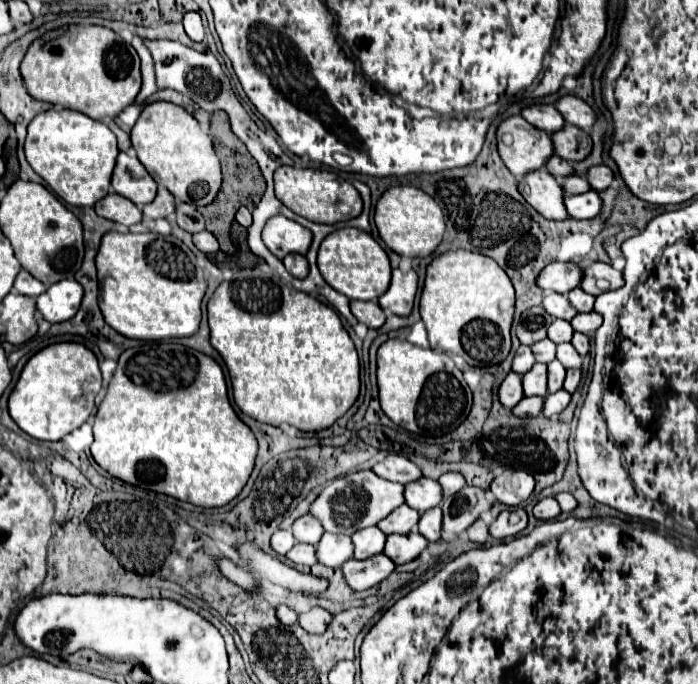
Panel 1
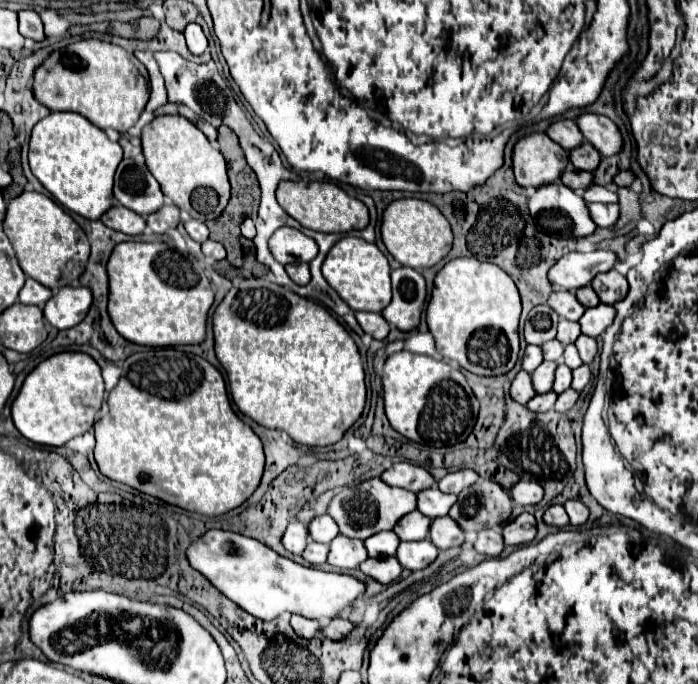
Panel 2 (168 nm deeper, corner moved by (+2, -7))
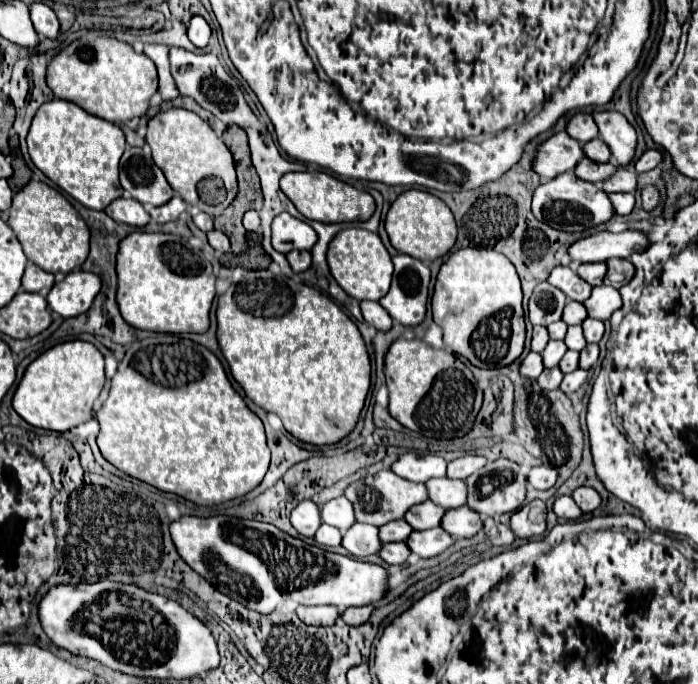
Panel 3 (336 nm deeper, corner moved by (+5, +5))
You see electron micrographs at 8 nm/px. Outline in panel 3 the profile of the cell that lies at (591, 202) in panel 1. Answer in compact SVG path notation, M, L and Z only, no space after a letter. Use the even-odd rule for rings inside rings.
M610 194L610 200L614 206L614 214L618 216L626 216L634 208L634 194Z

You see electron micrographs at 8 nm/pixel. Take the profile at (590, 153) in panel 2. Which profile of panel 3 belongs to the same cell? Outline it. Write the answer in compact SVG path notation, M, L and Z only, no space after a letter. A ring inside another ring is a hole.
M594 138L590 140L588 144L582 146L584 148L584 154L594 160L594 162L608 162L610 160L610 148L600 140L600 138Z

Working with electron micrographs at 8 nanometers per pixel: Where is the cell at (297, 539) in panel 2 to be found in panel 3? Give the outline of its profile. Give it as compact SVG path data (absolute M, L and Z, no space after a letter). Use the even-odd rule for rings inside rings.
M312 500L300 502L300 504L292 510L292 514L290 514L290 522L292 522L292 526L294 526L302 536L312 538L314 532L318 530L318 526L322 524L320 514L318 514L318 506L316 506Z

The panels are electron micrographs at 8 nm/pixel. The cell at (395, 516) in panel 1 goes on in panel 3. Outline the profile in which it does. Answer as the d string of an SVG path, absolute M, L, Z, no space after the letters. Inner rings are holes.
M426 500L424 504L416 504L412 506L406 514L404 520L408 520L408 524L414 530L428 530L428 528L436 528L444 516L444 508L440 508L438 504Z

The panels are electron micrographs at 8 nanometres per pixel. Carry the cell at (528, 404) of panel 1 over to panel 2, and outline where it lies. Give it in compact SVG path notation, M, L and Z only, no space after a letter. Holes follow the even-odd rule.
M549 390L545 394L537 394L535 398L531 398L527 402L527 408L531 408L533 412L547 412L555 406L555 400L557 400L557 394L553 390Z

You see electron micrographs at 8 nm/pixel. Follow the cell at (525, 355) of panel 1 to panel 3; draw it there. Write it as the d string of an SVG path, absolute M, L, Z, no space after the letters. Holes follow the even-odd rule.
M534 326L534 334L532 334L532 344L530 344L530 350L532 352L542 352L544 346L548 342L548 332L544 326Z

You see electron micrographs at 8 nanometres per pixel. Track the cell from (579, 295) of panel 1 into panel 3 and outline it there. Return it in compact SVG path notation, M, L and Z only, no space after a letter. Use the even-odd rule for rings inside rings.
M594 262L594 264L580 264L578 266L578 276L588 282L590 286L600 286L606 274L606 264L604 262Z

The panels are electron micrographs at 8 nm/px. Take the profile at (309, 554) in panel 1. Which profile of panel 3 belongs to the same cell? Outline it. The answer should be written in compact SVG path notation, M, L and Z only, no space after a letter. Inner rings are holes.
M322 524L314 536L314 540L324 546L324 548L334 548L334 546L340 546L340 530L334 528L334 526L328 526L328 524Z

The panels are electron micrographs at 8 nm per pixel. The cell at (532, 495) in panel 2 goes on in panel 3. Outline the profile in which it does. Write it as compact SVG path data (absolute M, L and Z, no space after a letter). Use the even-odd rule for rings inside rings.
M538 466L532 468L528 472L528 486L536 488L536 490L548 490L554 486L558 472L554 468L546 468L546 466Z

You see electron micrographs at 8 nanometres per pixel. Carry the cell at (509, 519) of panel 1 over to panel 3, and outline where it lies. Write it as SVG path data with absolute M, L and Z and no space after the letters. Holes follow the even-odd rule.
M532 500L530 504L516 510L510 518L510 528L518 538L534 538L546 530L546 506L542 500Z

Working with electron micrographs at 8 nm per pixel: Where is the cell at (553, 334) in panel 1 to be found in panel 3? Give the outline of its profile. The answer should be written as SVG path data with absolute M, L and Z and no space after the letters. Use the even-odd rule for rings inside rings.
M568 302L564 306L564 314L562 314L562 320L568 324L568 326L574 326L574 324L582 324L586 320L586 308L580 304L580 302Z

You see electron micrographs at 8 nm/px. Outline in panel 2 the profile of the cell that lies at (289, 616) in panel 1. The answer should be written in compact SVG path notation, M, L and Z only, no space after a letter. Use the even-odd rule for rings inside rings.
M293 616L291 618L291 626L303 638L313 638L321 630L321 626L319 626L317 620L307 620L303 616Z

